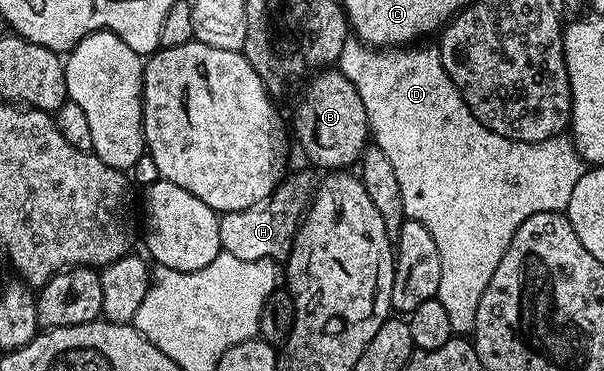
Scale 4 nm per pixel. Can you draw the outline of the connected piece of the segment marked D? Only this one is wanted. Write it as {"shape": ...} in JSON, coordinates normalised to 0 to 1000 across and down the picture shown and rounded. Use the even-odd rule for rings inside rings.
{"shape":[[[579,102],[563,146],[556,183],[575,205],[576,218],[583,221],[591,251],[596,253],[603,296],[608,299],[608,329],[611,353],[616,358],[618,385],[631,399],[649,437],[649,453],[656,464],[656,482],[662,501],[662,526],[667,536],[671,590],[695,598],[695,609],[702,609],[702,620],[709,620],[709,631],[715,631],[715,652],[722,652],[722,674],[728,685],[728,771],[722,803],[728,814],[728,825],[735,825],[735,836],[742,836],[742,868],[748,868],[748,889],[753,900],[778,900],[785,892],[788,836],[795,825],[795,803],[801,792],[828,695],[834,695],[834,674],[841,674],[841,652],[848,652],[848,631],[854,631],[854,620],[864,606],[868,588],[874,588],[881,577],[894,577],[896,571],[935,574],[940,544],[947,534],[947,512],[954,512],[954,491],[960,491],[964,477],[967,434],[964,418],[952,399],[949,375],[937,361],[916,367],[901,383],[876,388],[859,377],[843,377],[815,350],[808,350],[808,340],[801,340],[780,307],[763,248],[758,245],[758,235],[752,229],[748,210],[742,210],[732,175],[732,148],[725,143],[724,127],[692,127],[699,124],[661,124],[634,135],[614,129],[591,102]]]}

